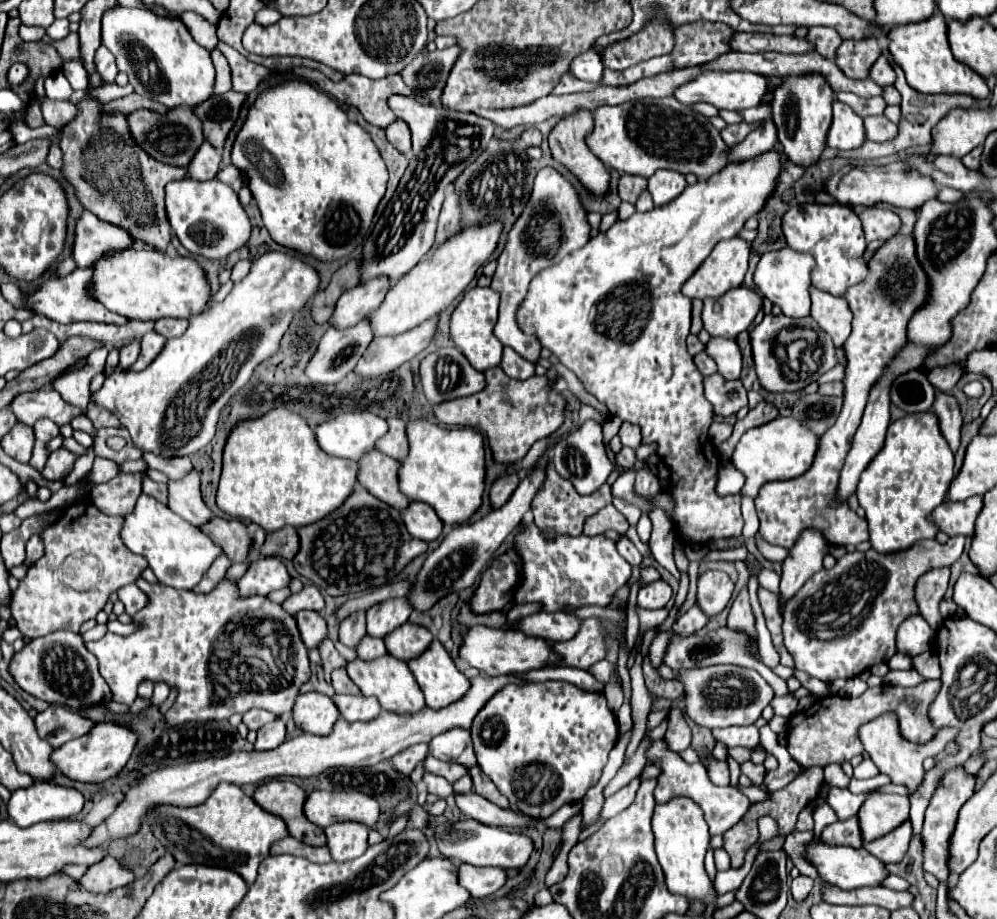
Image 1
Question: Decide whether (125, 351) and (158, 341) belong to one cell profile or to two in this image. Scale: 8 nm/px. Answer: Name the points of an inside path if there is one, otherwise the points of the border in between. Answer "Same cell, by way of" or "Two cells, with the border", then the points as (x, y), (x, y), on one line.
Two cells, with the border (127, 371), (138, 359), (141, 351), (141, 340)

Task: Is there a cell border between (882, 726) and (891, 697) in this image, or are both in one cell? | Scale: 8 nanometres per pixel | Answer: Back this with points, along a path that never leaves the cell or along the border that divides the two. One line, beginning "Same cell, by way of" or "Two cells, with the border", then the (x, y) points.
Two cells, with the border (865, 751), (857, 733), (859, 727), (889, 711), (896, 713), (902, 736), (906, 740), (916, 744), (927, 744), (930, 741)

